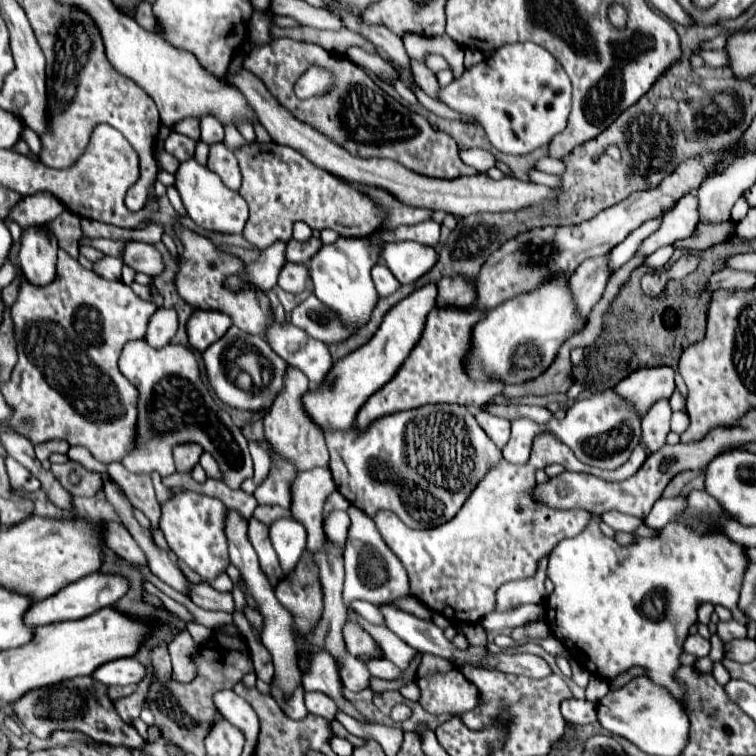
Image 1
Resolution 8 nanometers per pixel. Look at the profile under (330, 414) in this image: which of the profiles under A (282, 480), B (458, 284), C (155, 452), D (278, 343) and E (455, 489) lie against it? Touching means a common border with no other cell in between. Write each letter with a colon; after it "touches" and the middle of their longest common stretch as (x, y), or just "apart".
A: apart
B: touches (436, 295)
C: apart
D: touches (324, 378)
E: touches (340, 428)

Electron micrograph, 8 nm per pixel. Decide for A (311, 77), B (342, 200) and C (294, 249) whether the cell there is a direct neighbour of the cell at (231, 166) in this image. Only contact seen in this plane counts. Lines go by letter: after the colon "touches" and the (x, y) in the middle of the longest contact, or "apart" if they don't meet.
A: apart
B: touches (239, 169)
C: apart

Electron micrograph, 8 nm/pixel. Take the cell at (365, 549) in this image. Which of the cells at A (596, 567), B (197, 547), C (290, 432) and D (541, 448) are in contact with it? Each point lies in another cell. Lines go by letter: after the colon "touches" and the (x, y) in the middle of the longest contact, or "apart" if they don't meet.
A: apart
B: apart
C: apart
D: touches (394, 554)

